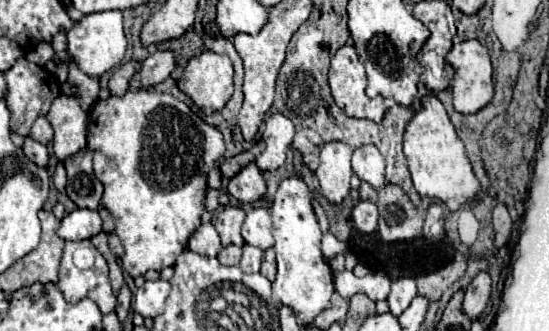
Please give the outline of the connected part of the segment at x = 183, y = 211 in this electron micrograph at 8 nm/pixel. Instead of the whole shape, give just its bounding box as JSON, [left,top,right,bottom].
[88,90,224,276]

